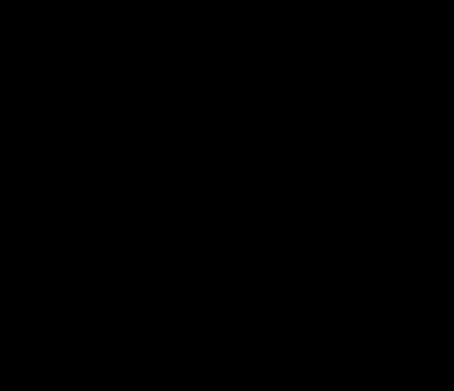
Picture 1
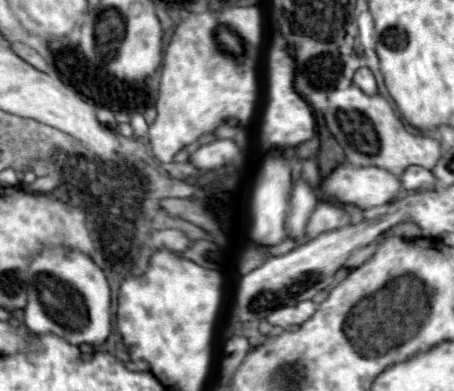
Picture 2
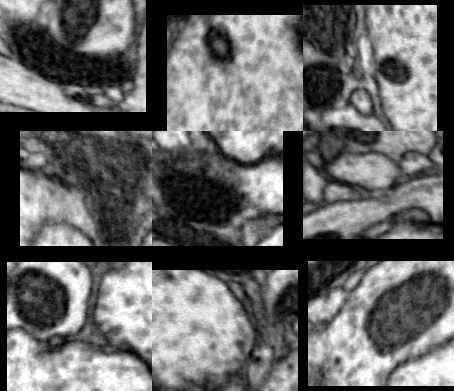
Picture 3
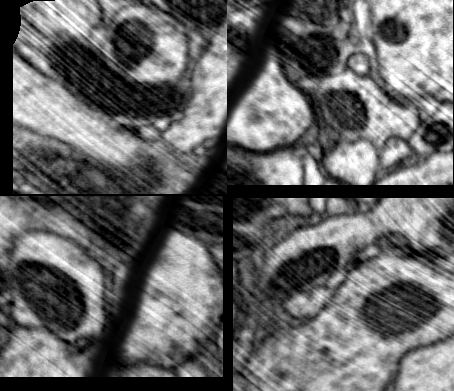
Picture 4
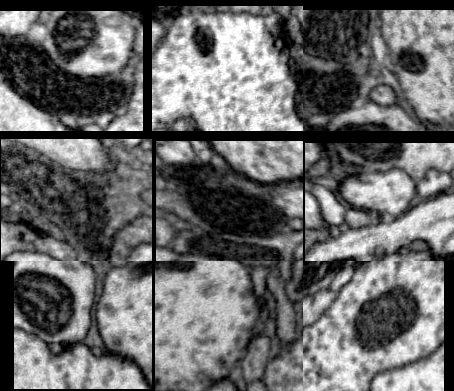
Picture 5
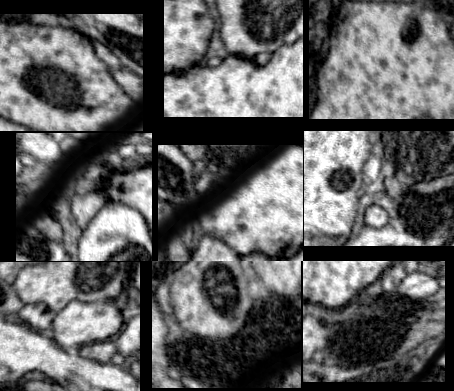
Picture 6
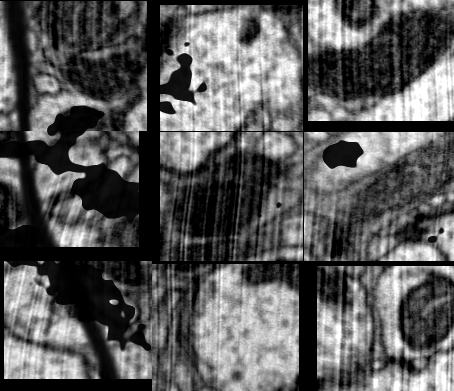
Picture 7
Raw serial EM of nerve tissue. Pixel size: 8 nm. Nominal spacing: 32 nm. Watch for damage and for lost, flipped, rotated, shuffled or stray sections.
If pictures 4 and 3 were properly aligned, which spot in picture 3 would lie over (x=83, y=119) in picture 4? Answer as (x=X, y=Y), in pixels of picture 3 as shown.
(x=40, y=89)

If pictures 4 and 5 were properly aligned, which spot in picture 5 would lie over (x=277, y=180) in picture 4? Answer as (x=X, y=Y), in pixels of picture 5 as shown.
(x=295, y=209)

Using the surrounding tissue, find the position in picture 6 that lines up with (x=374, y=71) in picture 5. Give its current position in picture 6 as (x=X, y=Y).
(x=380, y=192)

